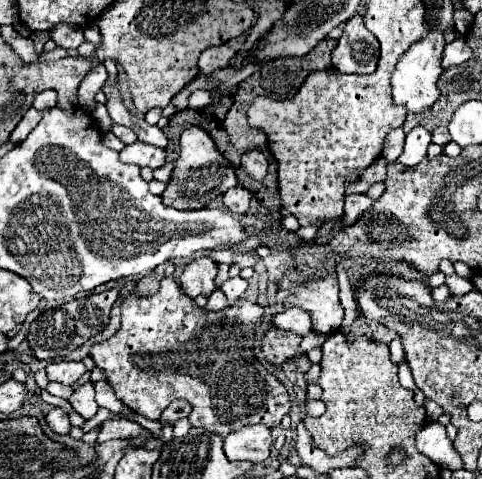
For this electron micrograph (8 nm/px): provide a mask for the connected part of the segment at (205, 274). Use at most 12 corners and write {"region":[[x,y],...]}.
{"region":[[210,257],[192,259],[182,289],[196,299],[216,289],[218,265]]}

